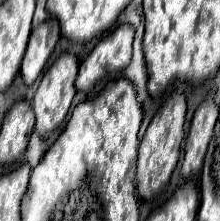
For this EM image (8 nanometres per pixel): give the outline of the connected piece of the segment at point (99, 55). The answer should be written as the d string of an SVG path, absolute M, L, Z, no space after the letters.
M119 25L115 31L111 31L97 43L97 47L89 53L89 57L79 67L79 75L75 81L77 91L87 93L107 73L121 71L129 65L133 33L135 29L131 25Z

